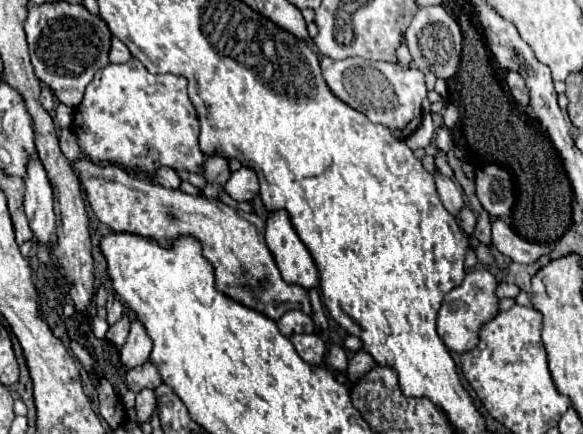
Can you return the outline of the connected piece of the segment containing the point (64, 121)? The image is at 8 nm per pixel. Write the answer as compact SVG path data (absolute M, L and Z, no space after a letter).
M60 102L56 106L56 120L58 120L58 126L60 128L68 128L72 124L72 108Z

